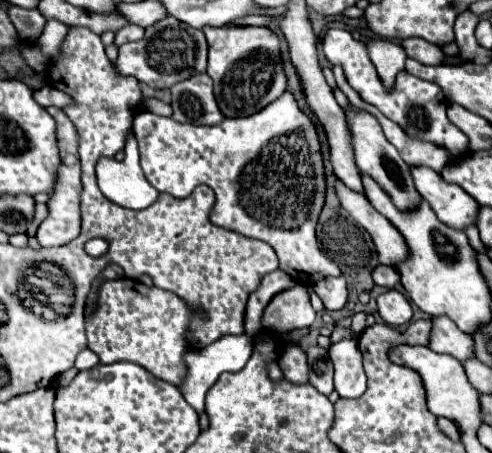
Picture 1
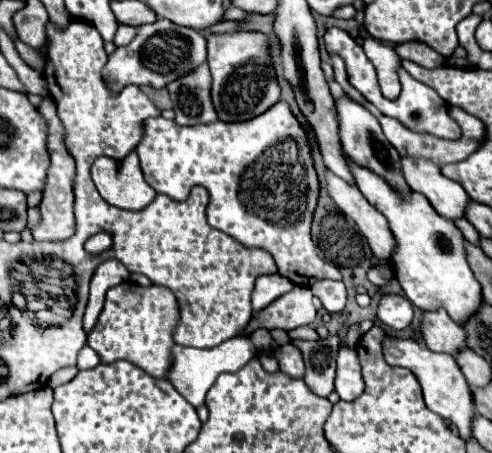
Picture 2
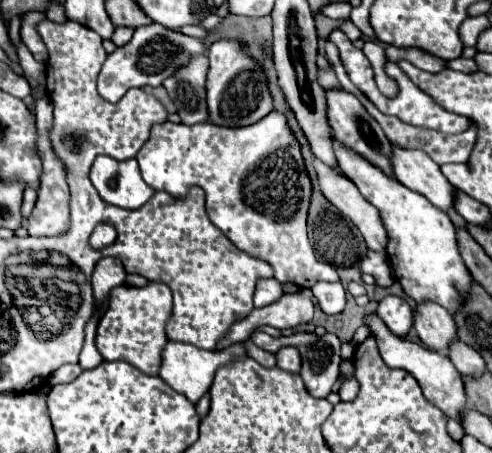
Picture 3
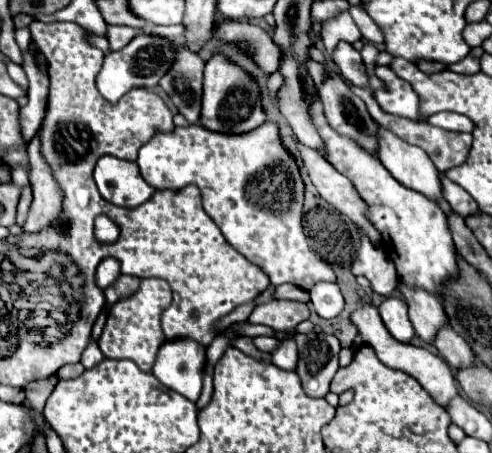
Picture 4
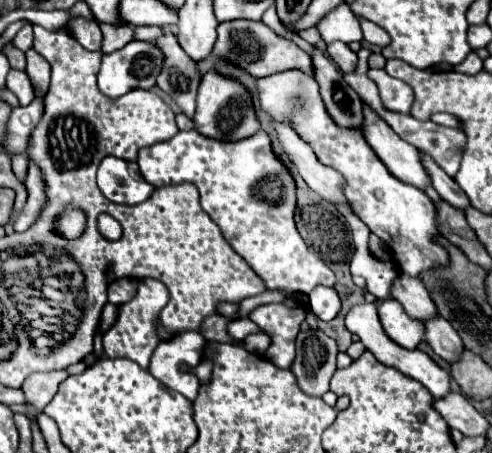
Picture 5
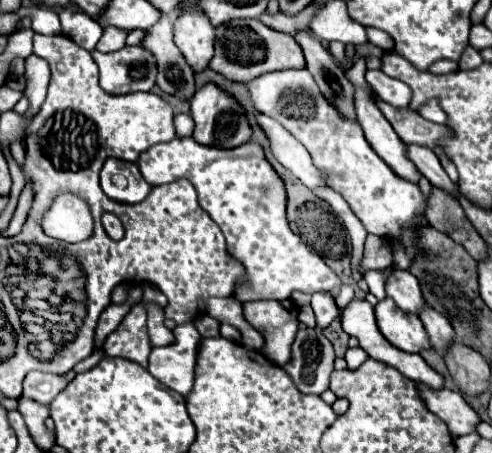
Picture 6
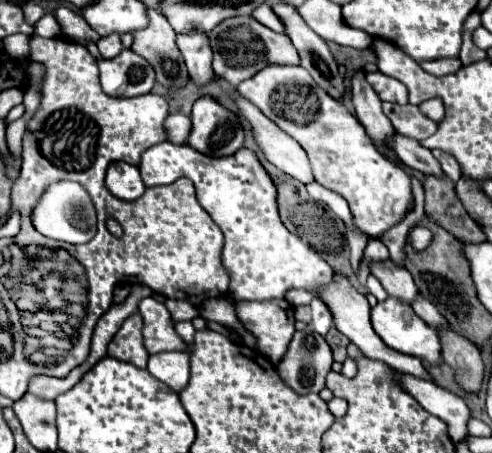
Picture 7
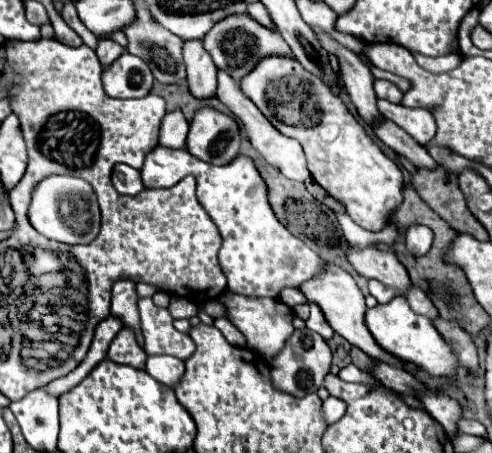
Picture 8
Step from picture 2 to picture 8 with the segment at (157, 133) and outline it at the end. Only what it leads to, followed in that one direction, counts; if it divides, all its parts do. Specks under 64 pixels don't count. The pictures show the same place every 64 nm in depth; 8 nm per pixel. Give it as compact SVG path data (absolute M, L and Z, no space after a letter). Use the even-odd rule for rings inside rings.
M156 146L152 152L146 154L146 162L142 166L142 182L146 188L170 188L176 182L180 182L186 176L196 178L196 196L198 202L204 206L212 222L218 226L222 234L222 248L220 248L220 266L222 272L228 278L228 290L234 294L242 294L248 298L278 298L278 294L292 286L298 288L306 280L318 276L324 272L324 262L316 252L312 252L308 246L304 246L302 240L292 236L276 218L272 212L272 206L268 204L268 188L264 184L264 178L256 170L256 164L252 164L252 158L248 156L236 156L232 162L224 166L214 166L208 164L196 156L192 156L186 148L166 148L166 146Z

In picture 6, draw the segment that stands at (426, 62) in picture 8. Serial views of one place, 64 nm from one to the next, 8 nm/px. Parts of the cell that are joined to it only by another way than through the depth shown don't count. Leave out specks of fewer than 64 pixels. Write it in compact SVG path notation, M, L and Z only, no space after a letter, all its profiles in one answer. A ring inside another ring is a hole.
M439 60L438 62L435 62L429 67L429 71L433 74L448 74L451 72L457 71L459 68L458 63L454 62L452 60Z

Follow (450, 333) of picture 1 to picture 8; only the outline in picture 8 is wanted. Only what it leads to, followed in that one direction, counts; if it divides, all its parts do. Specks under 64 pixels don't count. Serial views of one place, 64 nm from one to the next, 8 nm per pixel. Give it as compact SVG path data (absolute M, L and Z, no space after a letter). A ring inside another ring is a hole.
M368 246L364 250L348 248L348 260L360 276L376 278L378 282L398 290L400 294L408 294L412 286L406 268L400 264L394 252L382 252L376 246Z

